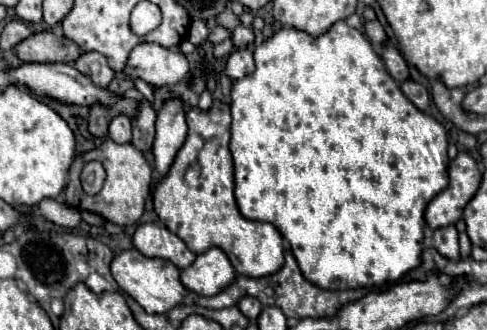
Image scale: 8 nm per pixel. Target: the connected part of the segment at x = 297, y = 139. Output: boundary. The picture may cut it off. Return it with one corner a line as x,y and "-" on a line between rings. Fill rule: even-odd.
337,21
327,33
321,37
311,37
305,31
297,31
293,27
279,29
271,39
263,41
255,49
255,71
233,83
231,89
231,141
229,151
235,163
235,199
239,211
245,219
267,221
273,223
279,233
291,243
293,255
299,263
299,269
307,281
319,285
321,289
355,289
355,287
383,287
393,285
407,271
421,265
423,251
423,231
425,223
425,207
427,203
441,193
449,185
447,177
447,135
439,121
431,115
415,109
407,97
403,97
395,79
387,73
381,57
375,53
367,37
349,27
345,21

